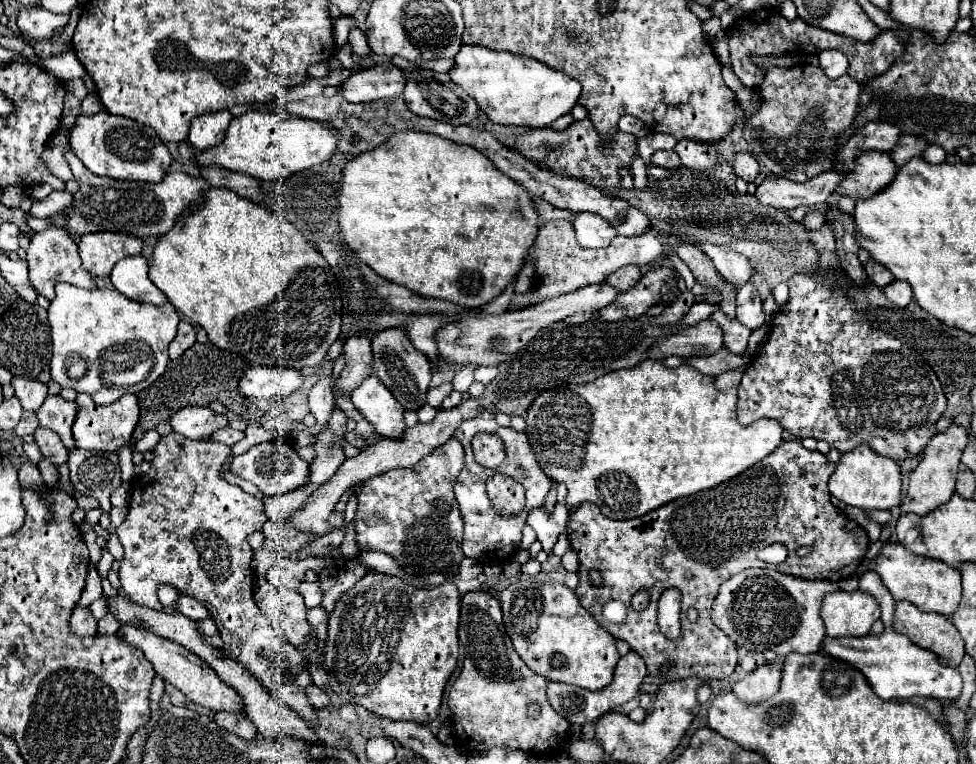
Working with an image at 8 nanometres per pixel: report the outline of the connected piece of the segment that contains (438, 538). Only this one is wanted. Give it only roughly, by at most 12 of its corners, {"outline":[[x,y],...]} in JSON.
{"outline":[[451,437],[357,491],[359,549],[437,587],[463,561]]}

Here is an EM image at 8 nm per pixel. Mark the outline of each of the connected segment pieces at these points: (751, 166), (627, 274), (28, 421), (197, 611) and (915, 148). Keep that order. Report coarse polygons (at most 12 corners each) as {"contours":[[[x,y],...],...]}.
{"contours":[[[739,151],[733,157],[733,173],[755,181],[759,163],[751,153]],[[637,265],[617,269],[607,277],[615,289],[627,291],[639,283],[641,269]],[[25,411],[15,433],[33,435],[39,423],[37,415]],[[179,593],[175,609],[193,621],[207,619],[209,611],[193,597]],[[903,135],[891,159],[905,165],[911,157],[927,149],[927,141],[915,135]]]}

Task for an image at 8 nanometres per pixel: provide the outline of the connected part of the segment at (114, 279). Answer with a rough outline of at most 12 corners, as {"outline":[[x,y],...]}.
{"outline":[[143,255],[125,257],[109,279],[117,291],[141,303],[167,297],[147,277]]}

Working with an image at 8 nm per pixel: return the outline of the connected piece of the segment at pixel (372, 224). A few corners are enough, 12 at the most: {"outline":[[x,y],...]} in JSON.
{"outline":[[403,131],[343,171],[341,239],[477,309],[517,277],[533,197]]}

